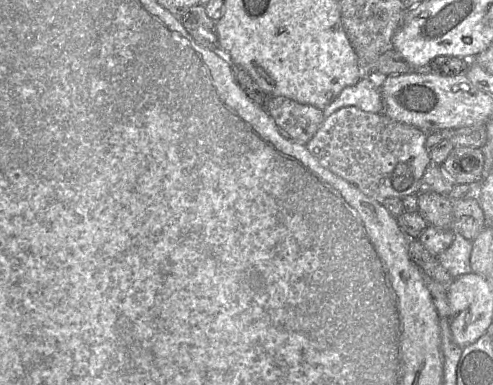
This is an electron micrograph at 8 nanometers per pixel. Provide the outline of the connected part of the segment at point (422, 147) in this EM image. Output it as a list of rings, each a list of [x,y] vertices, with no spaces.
[[[343,107],[325,118],[306,144],[318,162],[382,203],[386,198],[404,198],[420,193],[420,180],[431,164],[426,147],[427,134],[385,114]]]

